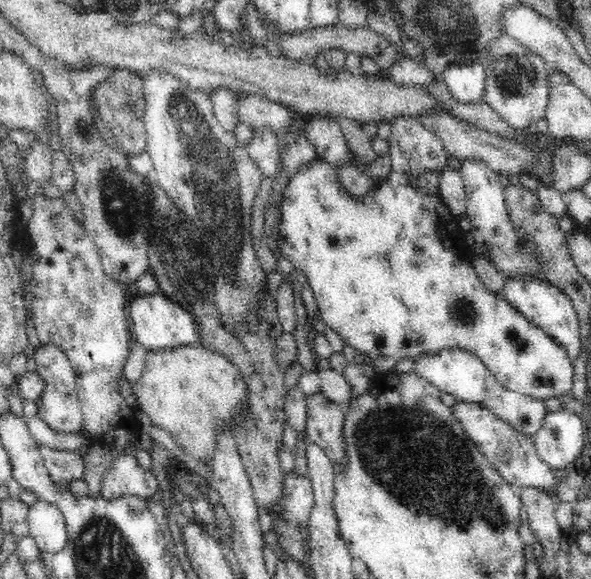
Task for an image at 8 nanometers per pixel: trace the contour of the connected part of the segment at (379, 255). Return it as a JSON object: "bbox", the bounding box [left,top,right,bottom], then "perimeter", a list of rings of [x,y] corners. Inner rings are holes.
{"bbox":[276,118,574,401],"perimeter":[[[396,118],[391,123],[392,134],[388,140],[390,154],[392,155],[392,171],[385,178],[385,181],[376,184],[372,195],[368,194],[366,198],[356,198],[350,195],[340,181],[338,181],[337,168],[334,168],[328,162],[318,162],[312,170],[302,170],[289,182],[289,185],[283,192],[283,201],[279,219],[279,232],[282,236],[276,240],[277,248],[282,252],[284,258],[287,258],[294,268],[294,272],[302,271],[307,277],[309,288],[313,292],[317,302],[317,312],[322,316],[322,320],[334,332],[343,338],[346,345],[357,348],[366,360],[379,356],[390,357],[395,361],[402,358],[415,358],[418,354],[435,354],[446,346],[457,346],[462,350],[468,350],[472,354],[478,355],[486,368],[498,380],[504,388],[513,390],[541,401],[549,398],[559,400],[560,397],[568,395],[573,387],[574,367],[570,359],[566,356],[566,351],[553,341],[542,329],[534,326],[522,313],[514,309],[502,294],[494,293],[488,290],[471,265],[473,251],[472,246],[466,243],[465,232],[457,224],[456,216],[450,212],[450,209],[440,200],[438,195],[429,195],[423,193],[418,187],[412,187],[410,182],[418,179],[422,173],[438,173],[450,166],[450,153],[446,151],[444,142],[434,133],[426,129],[420,120],[415,118]]]}

